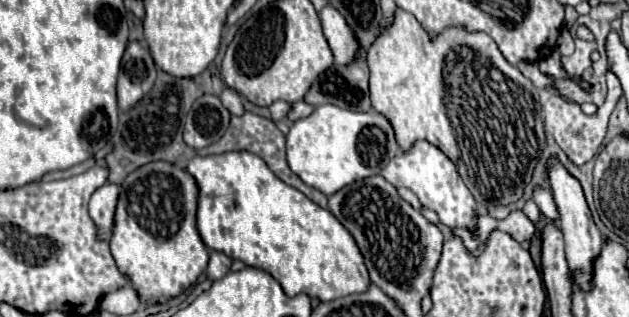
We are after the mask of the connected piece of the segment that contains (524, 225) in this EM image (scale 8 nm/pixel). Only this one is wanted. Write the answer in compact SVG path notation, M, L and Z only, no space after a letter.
M511 211L507 215L507 219L499 221L497 229L501 229L503 233L509 233L519 243L529 241L533 237L533 233L535 233L535 225L525 217L523 211Z

